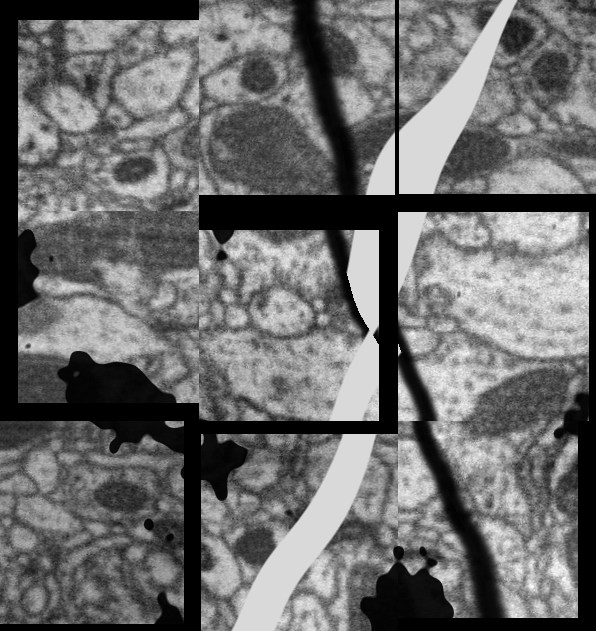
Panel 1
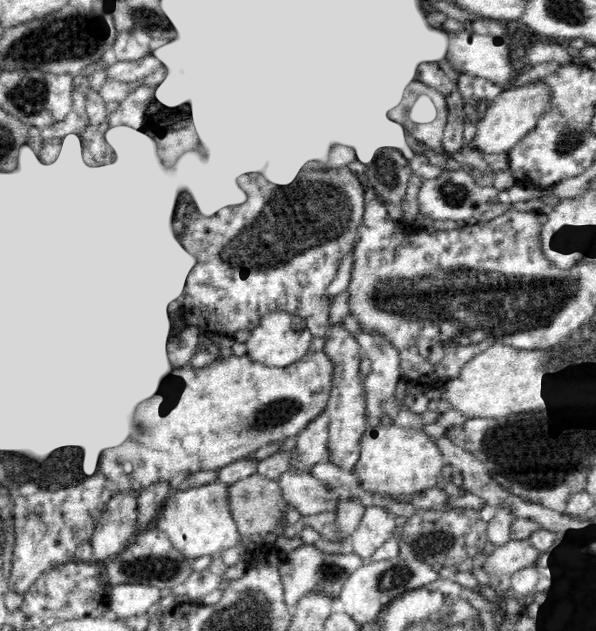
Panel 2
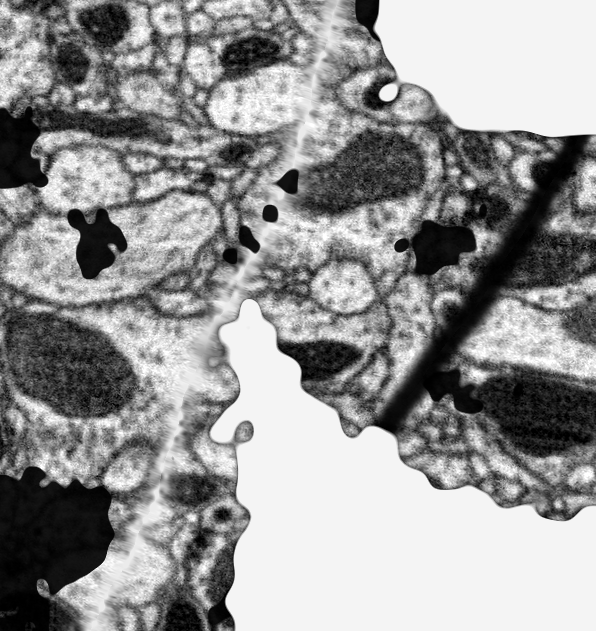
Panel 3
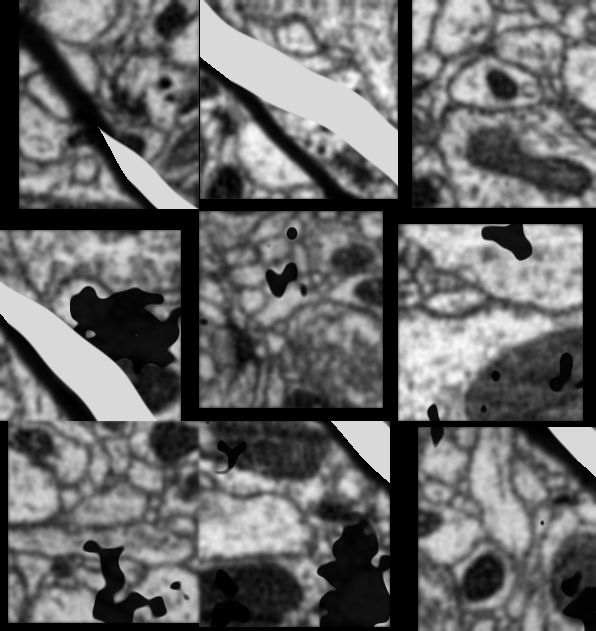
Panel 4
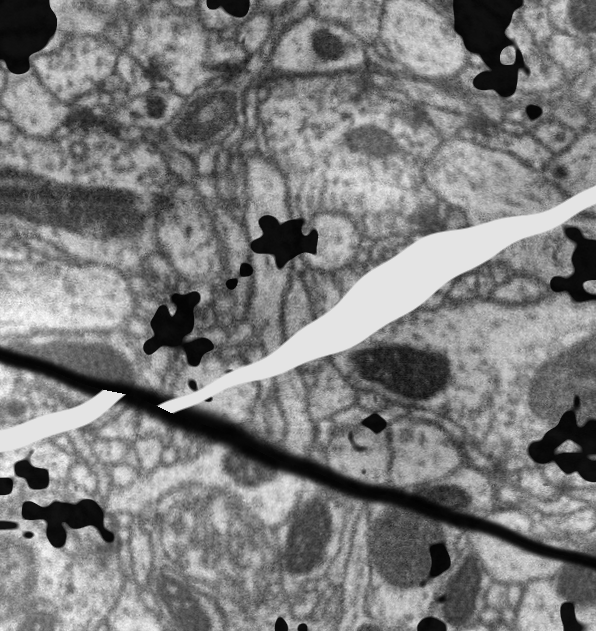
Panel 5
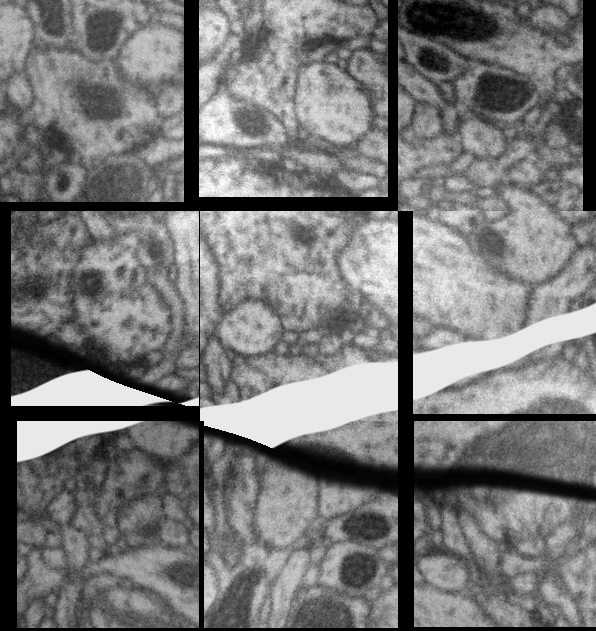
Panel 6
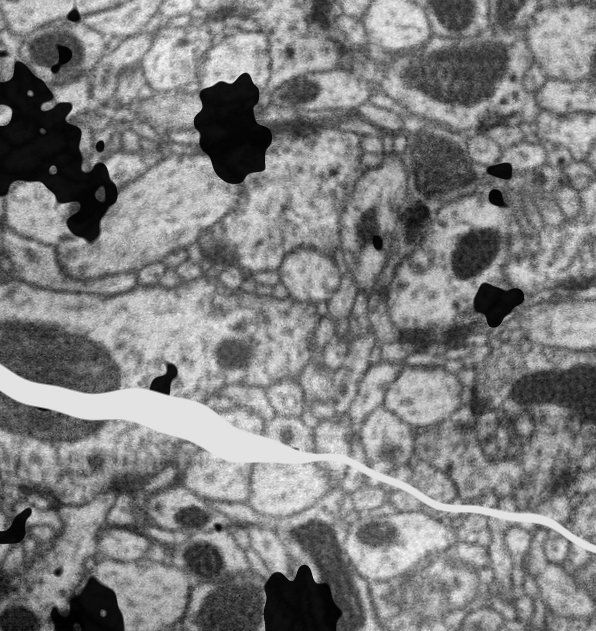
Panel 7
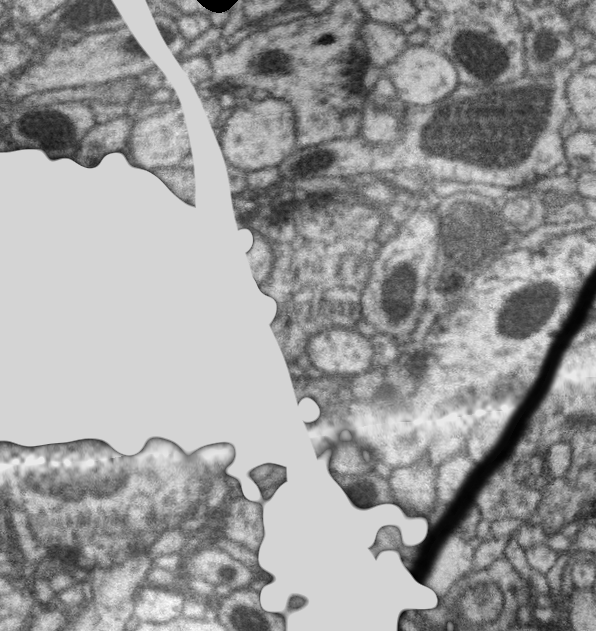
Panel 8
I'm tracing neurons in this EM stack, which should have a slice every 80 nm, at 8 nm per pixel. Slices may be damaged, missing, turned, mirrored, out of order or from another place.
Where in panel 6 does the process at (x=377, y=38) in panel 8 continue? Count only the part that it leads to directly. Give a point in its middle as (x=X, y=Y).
(x=209, y=28)

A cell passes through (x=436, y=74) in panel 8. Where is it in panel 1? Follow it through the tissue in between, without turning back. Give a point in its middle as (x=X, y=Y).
(x=153, y=85)

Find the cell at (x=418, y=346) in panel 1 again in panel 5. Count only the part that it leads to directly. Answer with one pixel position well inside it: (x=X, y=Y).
(x=518, y=289)

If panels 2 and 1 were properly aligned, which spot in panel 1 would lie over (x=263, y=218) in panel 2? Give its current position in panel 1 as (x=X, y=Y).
(x=302, y=148)

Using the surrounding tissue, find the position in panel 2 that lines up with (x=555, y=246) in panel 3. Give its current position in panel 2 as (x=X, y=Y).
(x=541, y=287)

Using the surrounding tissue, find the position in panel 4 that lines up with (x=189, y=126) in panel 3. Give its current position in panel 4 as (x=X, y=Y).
(x=79, y=524)

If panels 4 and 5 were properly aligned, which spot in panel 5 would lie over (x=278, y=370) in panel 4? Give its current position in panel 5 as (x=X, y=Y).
(x=148, y=558)

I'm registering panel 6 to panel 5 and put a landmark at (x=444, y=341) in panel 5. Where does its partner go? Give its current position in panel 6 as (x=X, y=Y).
(x=354, y=437)

